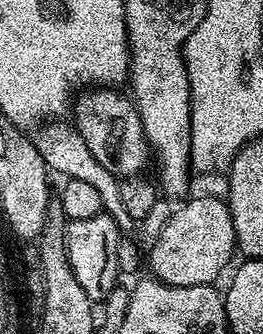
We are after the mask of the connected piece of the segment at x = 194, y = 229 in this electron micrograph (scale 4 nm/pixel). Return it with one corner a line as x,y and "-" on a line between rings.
222,197
190,198
160,228
159,239
151,246
151,258
149,254
150,273
174,286
210,286
218,283
219,273
232,265
231,257
237,254
231,207

